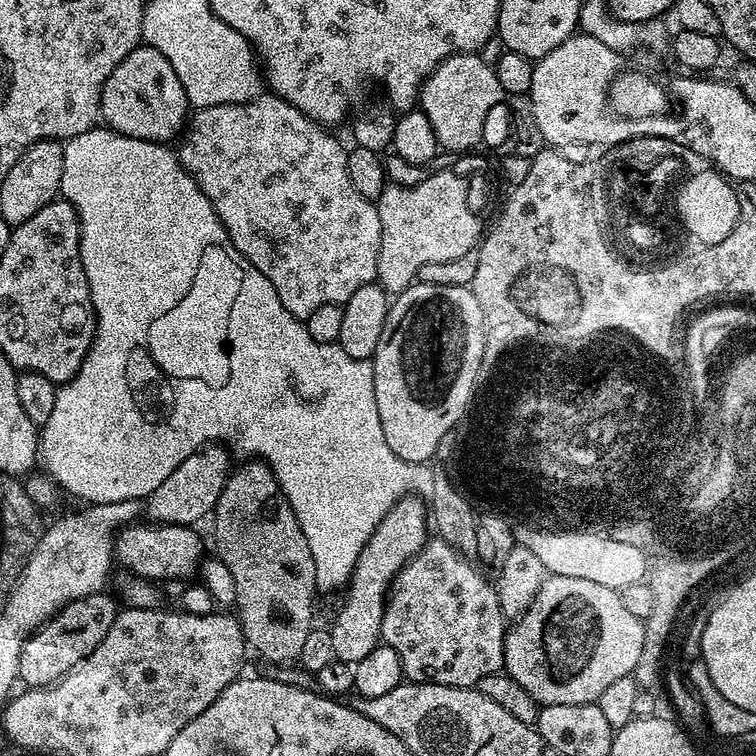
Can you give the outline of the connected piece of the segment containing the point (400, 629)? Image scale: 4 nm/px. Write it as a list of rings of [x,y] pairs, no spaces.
[[[433,539],[425,544],[423,550],[413,558],[400,575],[396,577],[394,591],[384,610],[384,621],[380,631],[383,643],[393,648],[400,655],[400,661],[404,663],[404,674],[409,681],[427,682],[430,684],[441,684],[442,686],[454,686],[455,688],[476,688],[480,680],[492,676],[504,667],[504,634],[506,631],[506,613],[500,607],[500,594],[495,583],[492,584],[471,564],[467,555],[461,554],[451,543],[443,544],[442,541]]]

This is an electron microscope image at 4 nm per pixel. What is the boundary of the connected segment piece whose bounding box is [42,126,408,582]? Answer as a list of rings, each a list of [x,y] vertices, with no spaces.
[[[97,126],[91,128],[88,132],[83,132],[63,141],[63,145],[64,173],[60,179],[60,192],[63,199],[76,207],[76,217],[80,219],[80,257],[82,258],[84,273],[88,279],[88,289],[92,295],[92,311],[96,317],[96,337],[92,339],[90,350],[86,354],[82,366],[74,373],[72,379],[59,385],[56,401],[54,402],[54,410],[50,410],[50,418],[42,426],[42,464],[48,467],[46,469],[47,475],[63,491],[65,488],[70,495],[81,496],[82,499],[89,500],[90,503],[88,504],[92,506],[122,503],[122,501],[128,499],[140,500],[141,498],[147,498],[158,486],[162,486],[162,482],[166,482],[166,478],[170,478],[170,474],[183,460],[190,458],[192,454],[199,452],[202,448],[211,445],[213,442],[223,442],[233,453],[235,453],[234,451],[241,452],[242,455],[246,456],[244,458],[259,458],[271,468],[279,484],[279,491],[288,500],[290,507],[293,508],[293,512],[297,516],[298,522],[301,524],[301,530],[305,534],[307,542],[309,542],[310,550],[313,552],[314,566],[317,568],[319,575],[324,578],[326,576],[341,576],[341,581],[344,582],[351,580],[352,571],[358,562],[358,554],[362,554],[364,544],[370,542],[370,538],[374,534],[376,527],[382,522],[382,518],[386,518],[389,510],[395,507],[400,497],[404,495],[404,484],[408,484],[408,465],[404,461],[399,460],[394,454],[394,450],[390,450],[390,446],[386,442],[386,434],[382,430],[382,418],[378,412],[376,387],[374,386],[374,370],[371,363],[366,360],[354,360],[350,354],[346,354],[346,350],[340,347],[339,343],[319,344],[318,342],[314,342],[314,338],[310,338],[305,321],[297,318],[294,314],[290,314],[290,310],[286,310],[286,306],[282,306],[282,298],[278,298],[278,294],[274,290],[272,283],[268,280],[268,276],[257,270],[236,249],[234,242],[228,236],[228,231],[222,226],[219,218],[216,217],[214,206],[208,201],[206,194],[202,194],[202,190],[196,185],[191,174],[185,168],[180,167],[179,155],[173,149],[171,152],[168,149],[171,147],[167,143],[120,136],[107,126]]]

